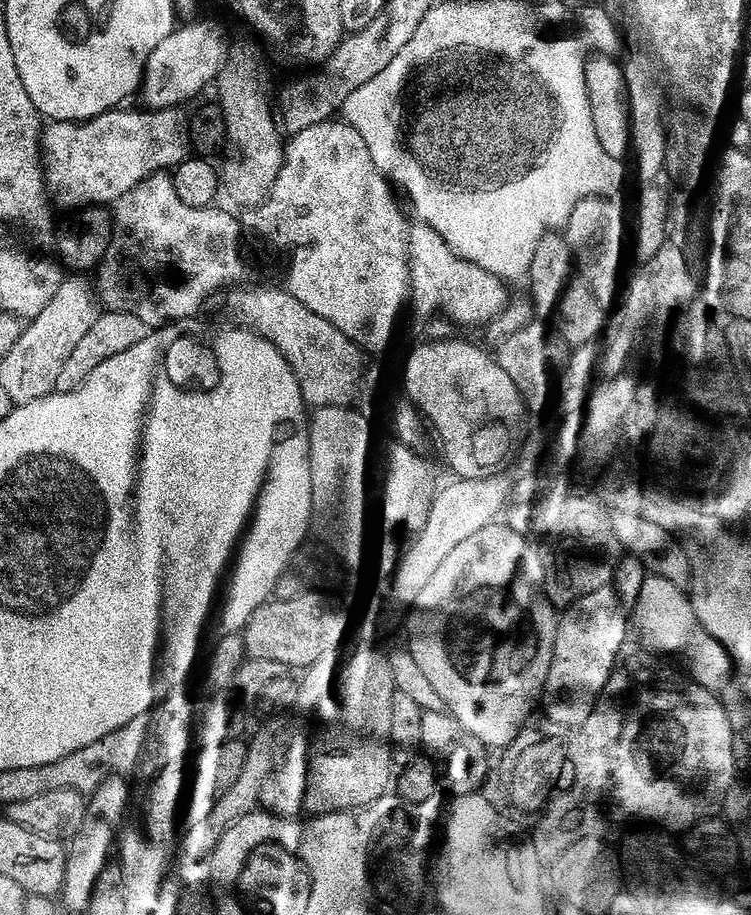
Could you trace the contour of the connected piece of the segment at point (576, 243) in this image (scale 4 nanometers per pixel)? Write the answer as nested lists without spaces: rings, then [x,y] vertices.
[[[594,195],[579,200],[574,206],[574,210],[570,210],[563,221],[562,235],[574,257],[574,268],[579,279],[588,283],[589,290],[592,291],[600,305],[608,306],[608,303],[615,298],[616,287],[620,284],[620,259],[624,256],[624,216],[620,213],[618,205],[600,199],[604,198]]]

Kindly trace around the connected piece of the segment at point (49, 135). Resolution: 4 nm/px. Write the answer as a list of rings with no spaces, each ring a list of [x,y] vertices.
[[[179,107],[148,108],[143,110],[144,112],[120,111],[99,112],[96,116],[79,122],[53,120],[43,129],[40,147],[46,163],[42,171],[45,177],[56,176],[56,200],[62,207],[83,209],[88,205],[107,205],[109,202],[115,202],[139,180],[145,180],[154,172],[171,169],[189,155],[190,124],[186,116],[184,118],[180,113],[183,111]]]

